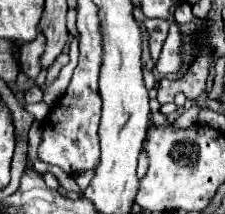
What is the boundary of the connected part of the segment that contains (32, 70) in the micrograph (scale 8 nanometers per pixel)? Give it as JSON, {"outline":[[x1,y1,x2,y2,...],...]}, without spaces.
{"outline":[[38,34,38,38,30,44,22,44,20,46,20,72,26,72,26,76,30,76,32,80,40,74,40,54,44,52,44,36]]}

